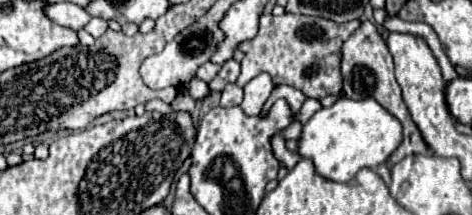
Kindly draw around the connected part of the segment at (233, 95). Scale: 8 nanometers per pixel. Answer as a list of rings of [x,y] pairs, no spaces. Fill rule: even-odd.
[[[235,83],[227,85],[221,93],[221,107],[231,107],[231,105],[241,105],[243,101],[243,89],[237,87]]]

